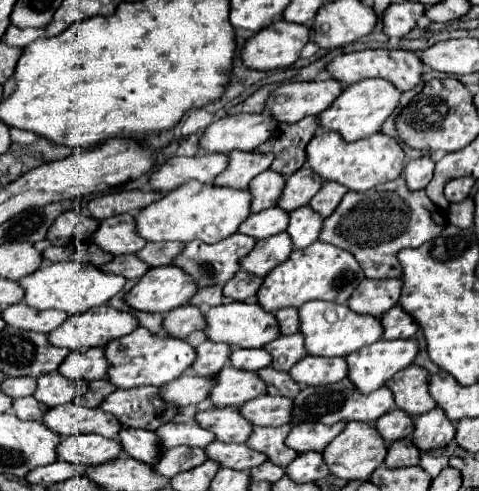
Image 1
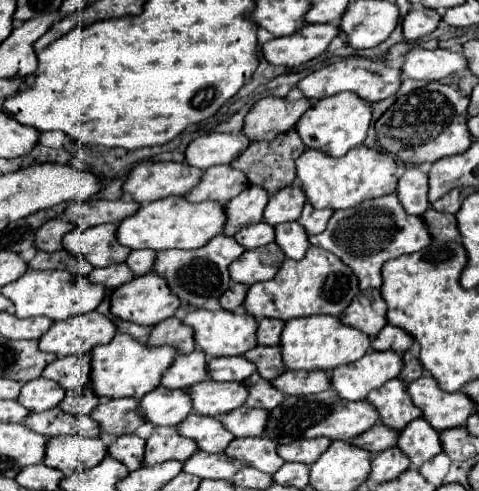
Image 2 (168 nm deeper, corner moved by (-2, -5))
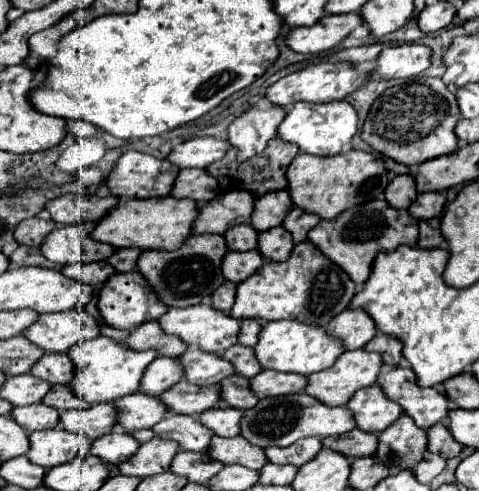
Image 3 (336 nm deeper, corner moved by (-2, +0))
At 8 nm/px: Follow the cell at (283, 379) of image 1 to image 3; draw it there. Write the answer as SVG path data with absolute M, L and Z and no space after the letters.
M231 375L223 379L223 401L235 409L251 409L259 401L259 397L251 391L249 379L241 375Z

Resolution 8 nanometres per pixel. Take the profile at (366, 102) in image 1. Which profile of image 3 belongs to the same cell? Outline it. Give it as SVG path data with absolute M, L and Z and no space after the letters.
M339 101L339 103L295 103L285 121L279 127L279 137L283 141L289 143L297 143L297 147L305 153L311 155L319 155L319 157L333 157L339 155L353 139L353 135L357 133L357 125L359 125L359 115L357 109L347 103L347 101Z

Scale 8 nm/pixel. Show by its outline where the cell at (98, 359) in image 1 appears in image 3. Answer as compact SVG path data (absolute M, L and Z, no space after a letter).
M45 353L33 367L31 375L49 381L51 385L71 385L75 365L67 353Z

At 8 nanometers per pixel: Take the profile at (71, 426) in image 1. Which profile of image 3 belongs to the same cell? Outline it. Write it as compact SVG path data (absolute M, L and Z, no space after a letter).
M43 403L13 407L11 417L29 433L37 429L53 429L59 425L59 413Z

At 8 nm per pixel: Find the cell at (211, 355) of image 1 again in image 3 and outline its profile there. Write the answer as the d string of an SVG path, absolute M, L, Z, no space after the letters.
M157 357L141 379L141 391L147 395L161 395L183 379L183 365L173 357Z

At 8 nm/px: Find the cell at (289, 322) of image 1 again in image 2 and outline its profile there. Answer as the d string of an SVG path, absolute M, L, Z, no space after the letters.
M261 320L259 322L259 332L257 332L259 344L261 346L277 346L283 324L285 322L281 322L281 320Z

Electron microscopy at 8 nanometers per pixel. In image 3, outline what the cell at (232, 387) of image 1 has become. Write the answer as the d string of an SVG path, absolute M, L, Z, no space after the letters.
M179 381L161 397L171 413L193 415L193 413L203 413L207 409L213 409L217 403L221 403L221 387L219 385L195 387L193 383Z

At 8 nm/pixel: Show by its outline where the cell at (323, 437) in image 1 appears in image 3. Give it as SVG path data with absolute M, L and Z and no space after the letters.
M317 437L311 439L299 439L299 443L293 443L289 447L267 447L265 455L271 463L279 463L279 465L295 465L301 467L307 461L311 461L319 451L321 451L323 443Z

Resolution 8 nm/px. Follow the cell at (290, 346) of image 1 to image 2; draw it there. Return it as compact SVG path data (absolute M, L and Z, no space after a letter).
M255 346L255 348L251 348L251 352L247 352L243 356L257 366L259 376L263 376L265 380L273 380L285 372L279 346Z

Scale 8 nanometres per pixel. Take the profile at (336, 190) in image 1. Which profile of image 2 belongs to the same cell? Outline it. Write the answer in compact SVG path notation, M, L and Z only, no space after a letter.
M305 204L303 212L301 212L301 218L299 218L297 222L299 222L299 224L303 226L303 230L311 236L311 234L319 234L319 232L325 230L331 214L333 214L331 210L315 210L313 206Z

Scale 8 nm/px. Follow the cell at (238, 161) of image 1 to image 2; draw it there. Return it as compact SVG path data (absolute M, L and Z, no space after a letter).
M215 166L203 172L199 184L191 188L191 192L187 192L185 198L191 202L213 200L213 202L225 204L231 198L235 198L245 186L247 186L247 180L241 170L235 170L231 166Z

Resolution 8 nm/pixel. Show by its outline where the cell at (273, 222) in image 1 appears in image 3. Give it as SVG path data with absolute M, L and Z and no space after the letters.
M241 223L225 233L229 251L251 251L259 245L259 231L251 223Z

